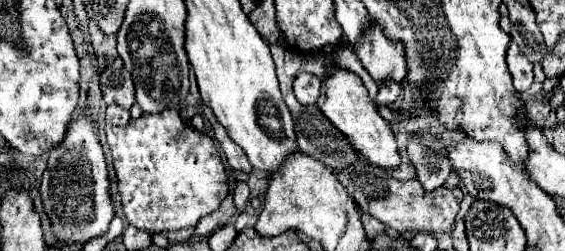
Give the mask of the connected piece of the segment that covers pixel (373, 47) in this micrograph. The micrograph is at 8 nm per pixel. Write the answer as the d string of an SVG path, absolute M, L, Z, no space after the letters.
M376 23L370 29L370 39L366 39L362 47L358 47L356 55L378 87L384 87L386 81L400 83L406 77L404 47L400 43L390 43L382 35L382 27L378 27Z

